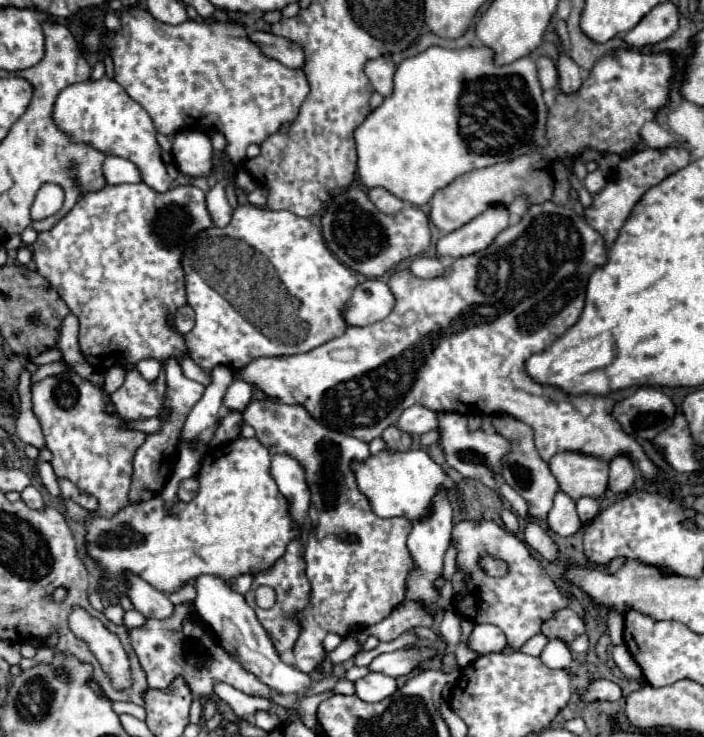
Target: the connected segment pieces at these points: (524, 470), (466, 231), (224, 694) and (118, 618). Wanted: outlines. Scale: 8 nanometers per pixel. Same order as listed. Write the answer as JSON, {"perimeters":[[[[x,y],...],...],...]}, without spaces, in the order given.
{"perimeters":[[[[493,415],[493,427],[495,431],[501,431],[501,435],[509,435],[509,439],[513,439],[513,443],[517,443],[517,455],[513,455],[513,459],[509,459],[509,463],[505,463],[505,481],[521,495],[527,499],[529,505],[529,517],[533,519],[547,519],[547,513],[553,507],[553,497],[559,491],[557,479],[553,477],[553,473],[549,471],[549,465],[537,455],[537,449],[533,445],[533,431],[529,425],[521,423],[515,417],[509,415]]],[[[493,205],[473,221],[465,223],[453,233],[443,235],[437,241],[439,257],[461,257],[471,255],[473,251],[483,251],[493,243],[493,239],[509,227],[509,211],[505,205]]],[[[217,683],[215,695],[217,695],[221,701],[225,701],[225,703],[233,709],[233,713],[235,713],[237,717],[241,717],[241,719],[253,715],[253,713],[259,711],[259,709],[277,713],[281,721],[285,721],[287,715],[289,715],[287,709],[283,709],[283,707],[279,707],[279,705],[267,701],[267,699],[261,699],[261,697],[249,697],[249,695],[241,693],[241,691],[237,691],[235,687],[229,687],[229,685],[225,685],[225,683]]],[[[109,605],[103,611],[104,615],[109,619],[111,622],[115,623],[116,625],[123,624],[123,614],[124,610],[120,605]]]]}

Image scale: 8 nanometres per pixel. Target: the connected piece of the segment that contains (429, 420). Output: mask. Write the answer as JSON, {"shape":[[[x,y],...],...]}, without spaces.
{"shape":[[[409,407],[399,417],[397,427],[411,437],[415,437],[415,435],[419,437],[437,427],[437,413],[433,413],[425,407]]]}

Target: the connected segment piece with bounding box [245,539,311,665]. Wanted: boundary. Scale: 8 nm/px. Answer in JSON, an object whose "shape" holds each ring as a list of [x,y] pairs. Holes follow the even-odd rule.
{"shape":[[[293,539],[289,541],[287,549],[285,549],[285,555],[281,559],[275,561],[275,565],[271,565],[269,569],[265,571],[259,571],[259,573],[253,573],[253,585],[251,589],[247,591],[245,595],[247,599],[247,605],[255,611],[257,619],[261,621],[261,625],[265,627],[267,631],[267,637],[271,639],[275,651],[279,653],[279,657],[289,663],[289,665],[295,665],[295,657],[293,657],[293,647],[303,631],[303,623],[301,619],[297,617],[297,613],[303,613],[309,605],[311,605],[311,583],[305,575],[305,559],[303,559],[303,543],[301,539]],[[259,585],[269,585],[275,589],[277,593],[277,603],[271,607],[271,609],[261,609],[255,605],[255,589]],[[285,653],[289,653],[289,657],[283,657]]]}

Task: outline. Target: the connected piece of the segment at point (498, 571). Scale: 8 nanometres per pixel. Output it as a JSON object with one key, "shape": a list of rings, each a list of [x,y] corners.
{"shape":[[[483,557],[481,567],[485,567],[485,571],[489,575],[505,575],[505,563],[501,563],[499,559],[493,559],[493,557]]]}

